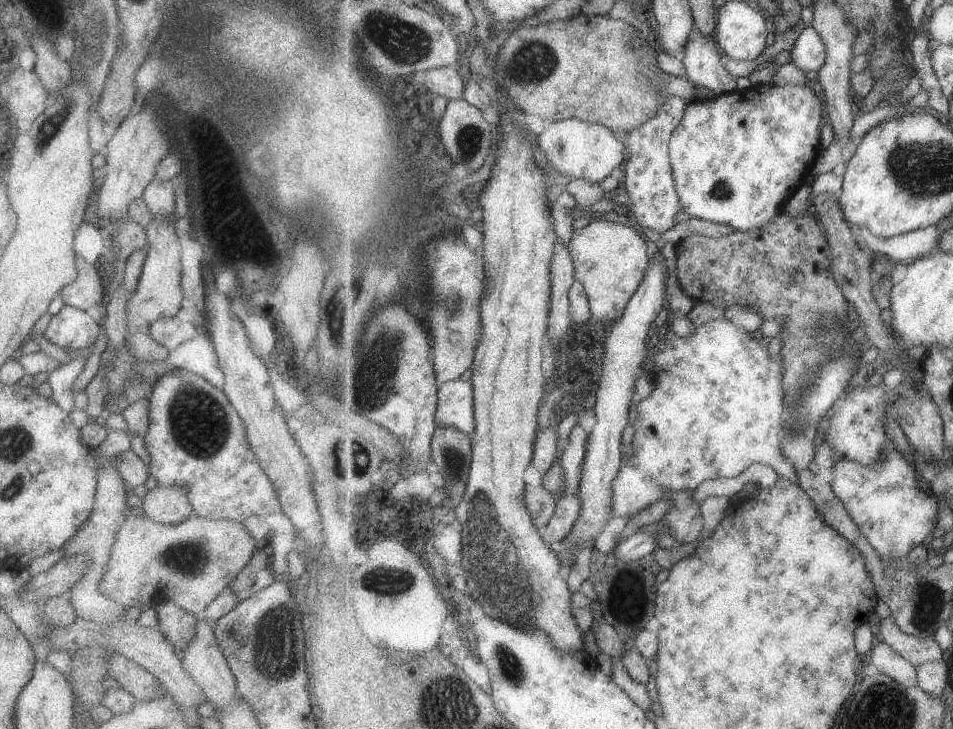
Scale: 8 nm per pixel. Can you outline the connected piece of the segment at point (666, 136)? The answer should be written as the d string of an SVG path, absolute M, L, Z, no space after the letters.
M669 95L656 115L639 128L630 130L624 140L628 153L624 179L634 202L634 215L641 227L654 230L660 236L676 225L675 216L679 212L685 212L674 177L670 140L675 128L684 119L686 105L687 100L684 98Z

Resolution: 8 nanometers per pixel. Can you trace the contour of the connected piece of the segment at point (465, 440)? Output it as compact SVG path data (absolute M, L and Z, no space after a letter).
M449 425L436 427L433 437L433 458L445 476L445 489L449 494L462 496L470 481L474 462L472 438L465 431Z

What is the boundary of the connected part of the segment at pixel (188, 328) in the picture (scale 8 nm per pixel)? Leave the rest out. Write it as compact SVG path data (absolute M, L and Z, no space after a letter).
M178 316L160 318L148 326L149 336L169 351L193 338L197 333L197 328Z

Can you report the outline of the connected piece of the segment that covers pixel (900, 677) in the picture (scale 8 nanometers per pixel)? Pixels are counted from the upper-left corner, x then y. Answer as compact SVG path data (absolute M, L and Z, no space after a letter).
M878 642L874 645L873 664L891 678L904 684L906 687L918 685L918 670L909 660L903 658L901 654L889 644Z

